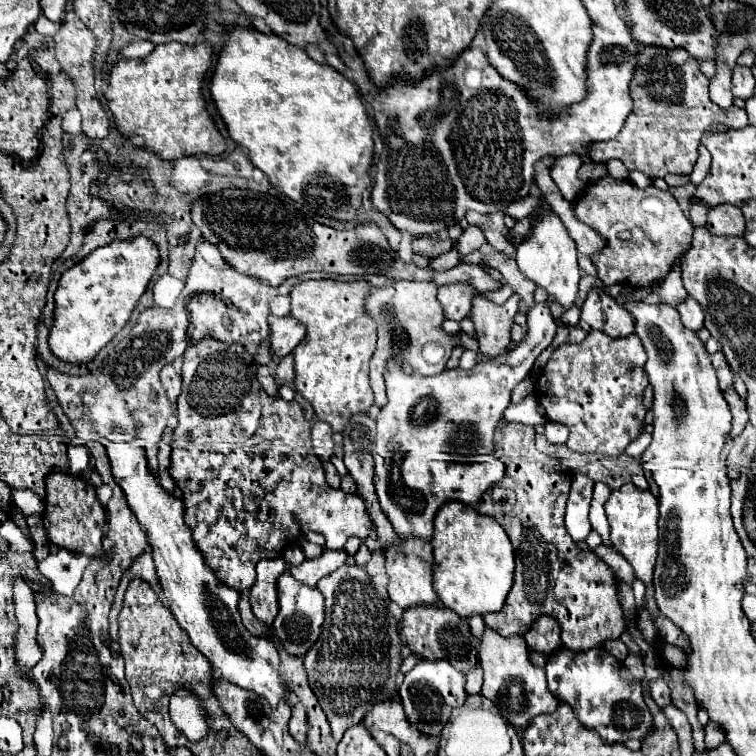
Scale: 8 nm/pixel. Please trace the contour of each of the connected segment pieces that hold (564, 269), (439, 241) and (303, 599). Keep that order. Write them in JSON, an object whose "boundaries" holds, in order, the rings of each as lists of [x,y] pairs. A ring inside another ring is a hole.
{"boundaries":[[[[539,202],[535,208],[535,220],[531,224],[529,236],[517,246],[517,266],[519,270],[533,280],[535,284],[543,286],[561,306],[571,308],[577,298],[577,284],[581,278],[581,270],[577,266],[577,250],[575,240],[569,236],[561,218],[549,208],[547,202]]],[[[421,236],[421,238],[413,238],[413,250],[419,254],[427,254],[427,256],[435,256],[435,254],[443,254],[453,246],[451,238],[437,238],[437,236]]],[[[281,574],[277,578],[277,596],[279,596],[279,612],[273,622],[275,636],[285,646],[285,650],[293,656],[303,656],[317,642],[323,624],[323,594],[319,588],[307,586],[295,580],[291,574]]]]}

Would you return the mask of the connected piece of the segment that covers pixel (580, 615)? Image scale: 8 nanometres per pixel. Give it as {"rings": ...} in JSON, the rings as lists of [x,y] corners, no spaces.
{"rings":[[[507,424],[495,440],[497,456],[501,458],[501,462],[505,462],[505,476],[501,482],[497,482],[491,490],[483,494],[479,512],[495,518],[503,526],[503,530],[507,530],[507,536],[511,538],[515,548],[517,568],[515,584],[511,588],[511,594],[507,596],[507,602],[503,604],[503,610],[495,614],[485,614],[483,620],[487,628],[509,638],[515,634],[525,634],[537,618],[551,616],[561,624],[561,640],[563,646],[567,646],[569,650],[587,650],[593,646],[601,646],[607,640],[619,638],[625,628],[623,612],[617,600],[617,586],[613,588],[615,576],[611,566],[607,566],[591,550],[581,550],[577,542],[573,542],[573,538],[569,536],[565,528],[565,502],[569,496],[573,474],[565,470],[557,458],[549,458],[543,452],[539,452],[533,440],[535,430],[523,424]]]}

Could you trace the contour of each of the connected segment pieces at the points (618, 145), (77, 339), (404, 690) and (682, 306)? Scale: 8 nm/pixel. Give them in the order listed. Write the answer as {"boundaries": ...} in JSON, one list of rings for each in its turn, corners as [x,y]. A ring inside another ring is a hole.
{"boundaries":[[[[639,46],[639,66],[631,80],[631,98],[633,112],[627,116],[623,130],[617,138],[607,142],[595,142],[591,146],[589,158],[593,162],[607,162],[611,158],[619,158],[627,170],[641,170],[649,178],[663,178],[665,174],[691,174],[697,162],[697,146],[703,132],[709,126],[723,124],[727,128],[743,128],[747,126],[745,110],[731,106],[729,110],[721,110],[709,100],[709,80],[701,74],[699,62],[693,60],[685,50],[665,50],[655,46]]],[[[137,236],[125,242],[111,242],[93,250],[87,258],[67,270],[55,290],[53,326],[49,332],[51,352],[73,366],[89,364],[99,350],[127,324],[137,300],[159,264],[159,252],[149,238]]],[[[421,660],[411,672],[405,674],[403,684],[399,686],[399,698],[409,722],[417,730],[425,734],[441,734],[443,726],[451,718],[451,712],[463,706],[467,698],[465,676],[455,670],[447,660]]],[[[687,296],[685,300],[681,300],[675,306],[675,310],[679,312],[683,326],[687,326],[691,330],[699,330],[703,326],[703,310],[701,310],[701,306],[691,296]]]]}

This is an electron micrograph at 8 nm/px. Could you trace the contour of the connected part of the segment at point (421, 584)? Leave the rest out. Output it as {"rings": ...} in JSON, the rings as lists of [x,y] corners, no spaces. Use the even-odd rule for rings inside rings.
{"rings":[[[407,538],[401,546],[389,548],[385,552],[387,556],[387,574],[389,574],[389,598],[405,608],[415,606],[439,606],[441,602],[435,594],[433,586],[433,548],[427,542],[421,542],[417,538]]]}

